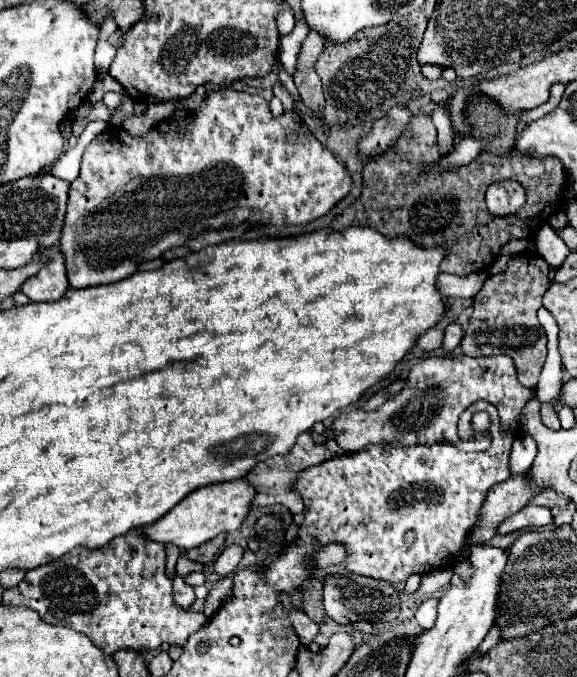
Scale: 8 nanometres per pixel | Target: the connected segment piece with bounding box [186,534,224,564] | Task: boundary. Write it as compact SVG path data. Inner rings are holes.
M218 534L218 538L212 538L210 542L206 542L206 544L202 544L202 546L196 546L194 550L188 550L186 554L188 554L188 558L194 560L194 562L208 564L208 562L212 562L212 560L220 554L222 546L224 546L224 534Z

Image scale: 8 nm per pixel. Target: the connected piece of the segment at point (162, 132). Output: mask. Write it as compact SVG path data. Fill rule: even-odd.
M230 88L206 92L202 106L198 106L194 112L190 112L186 118L182 118L182 122L158 122L144 136L132 136L122 126L110 126L88 144L84 158L82 158L80 176L70 186L68 210L66 210L62 238L60 238L60 246L66 246L66 270L68 270L70 286L72 288L88 288L88 286L112 284L122 278L128 278L130 274L136 272L136 268L142 260L154 260L154 258L162 256L162 252L166 252L168 248L184 246L188 242L188 238L196 236L196 232L202 232L206 228L212 228L212 230L226 228L228 224L240 226L242 222L248 222L252 226L278 226L278 228L288 226L288 224L306 224L310 220L324 216L338 200L342 200L350 192L350 188L352 188L352 178L350 178L348 170L336 160L336 156L326 146L322 146L314 138L314 134L308 130L308 126L304 124L304 120L300 118L300 114L296 110L274 116L270 112L268 102L262 96L254 96L248 92L236 92Z

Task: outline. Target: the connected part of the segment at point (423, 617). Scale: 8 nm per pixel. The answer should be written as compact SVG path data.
M430 596L426 602L422 602L420 604L420 608L416 610L416 620L418 620L418 624L424 628L424 630L428 630L430 626L434 626L434 622L436 622L436 614L438 614L438 598L436 596Z

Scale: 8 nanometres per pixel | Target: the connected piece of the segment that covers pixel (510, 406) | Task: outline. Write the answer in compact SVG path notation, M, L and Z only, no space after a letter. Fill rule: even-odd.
M442 356L420 360L406 380L406 388L384 402L378 410L348 410L334 418L334 440L344 452L356 452L370 444L436 444L454 442L464 450L464 442L456 434L458 416L476 400L494 404L500 412L506 430L518 430L518 416L524 404L532 398L532 390L524 388L516 378L516 368L510 356Z

